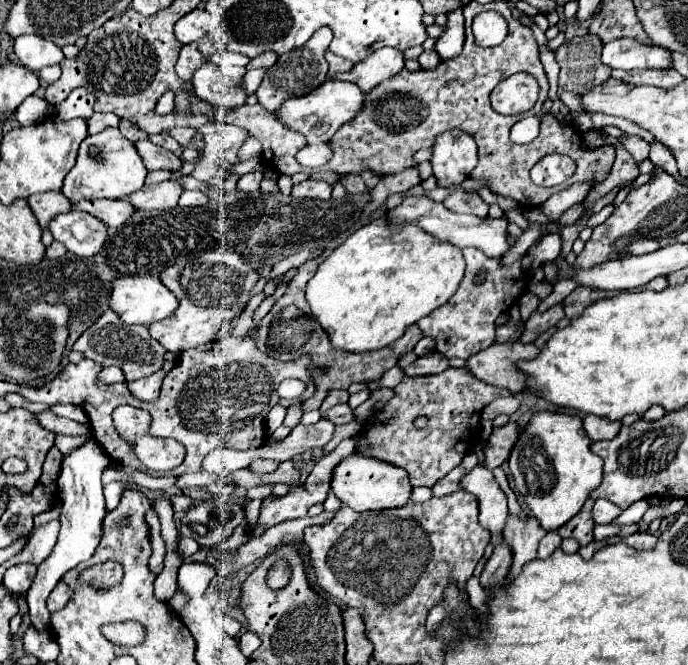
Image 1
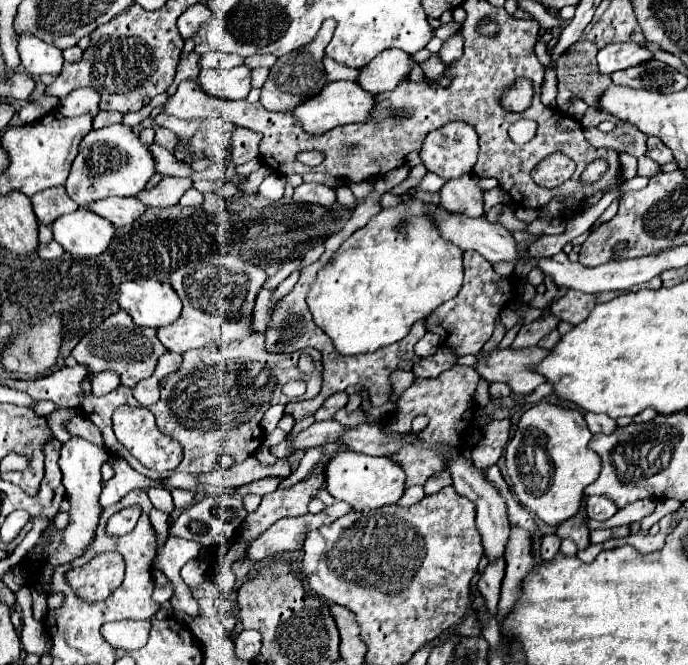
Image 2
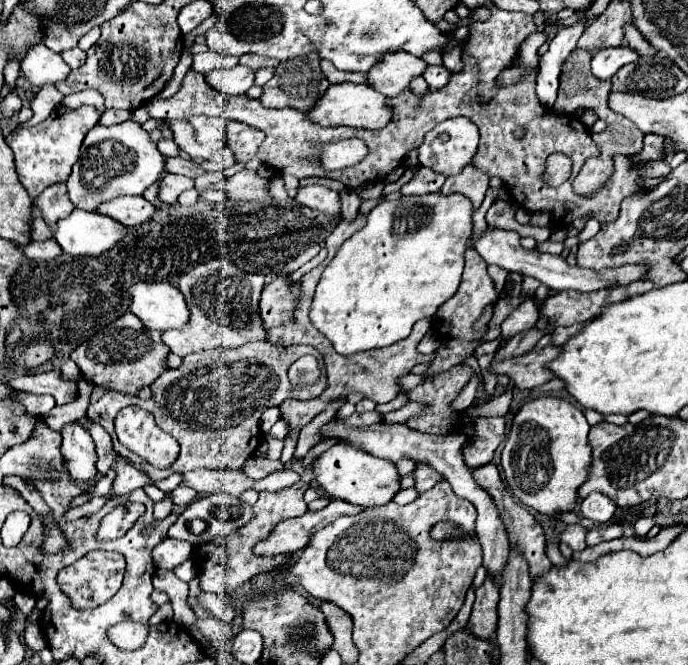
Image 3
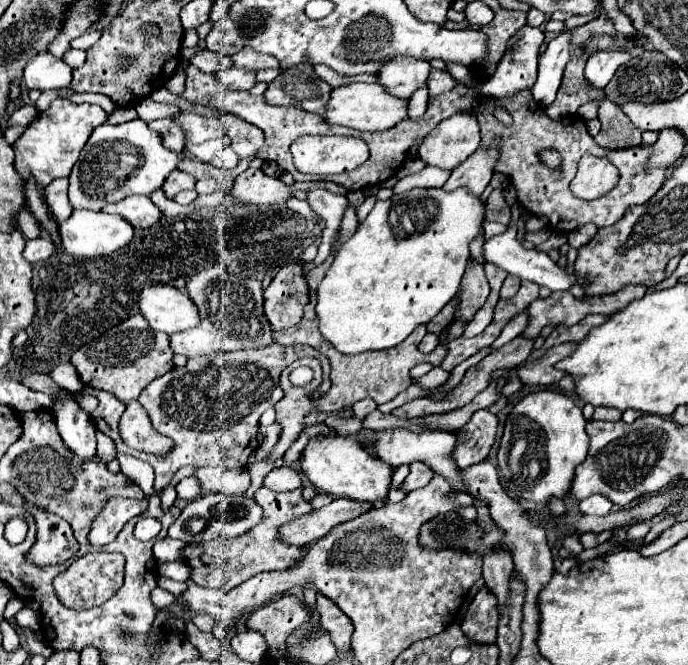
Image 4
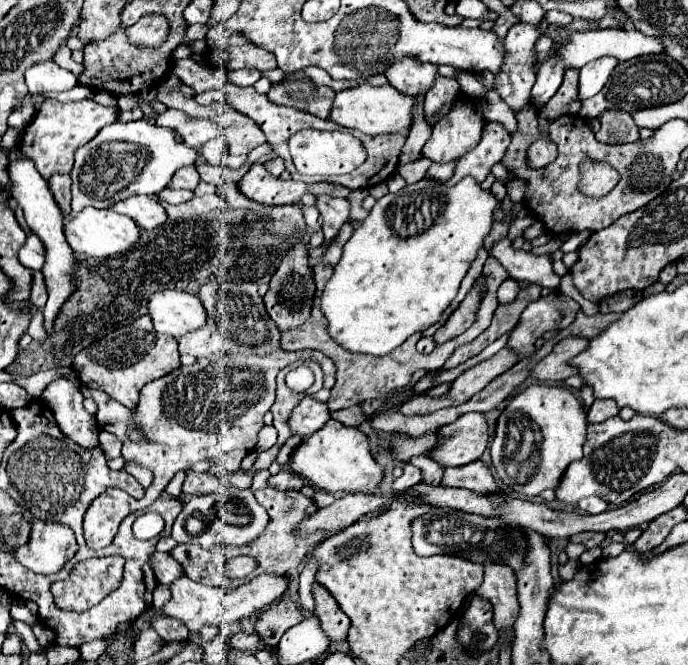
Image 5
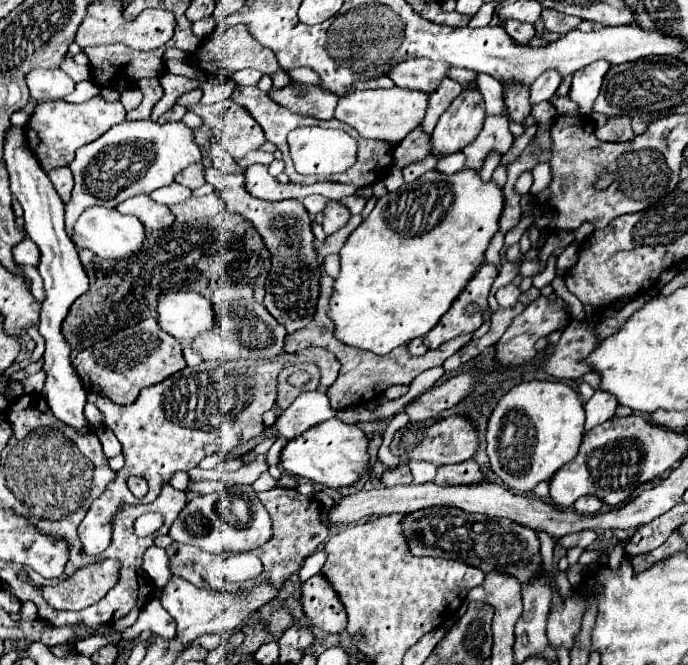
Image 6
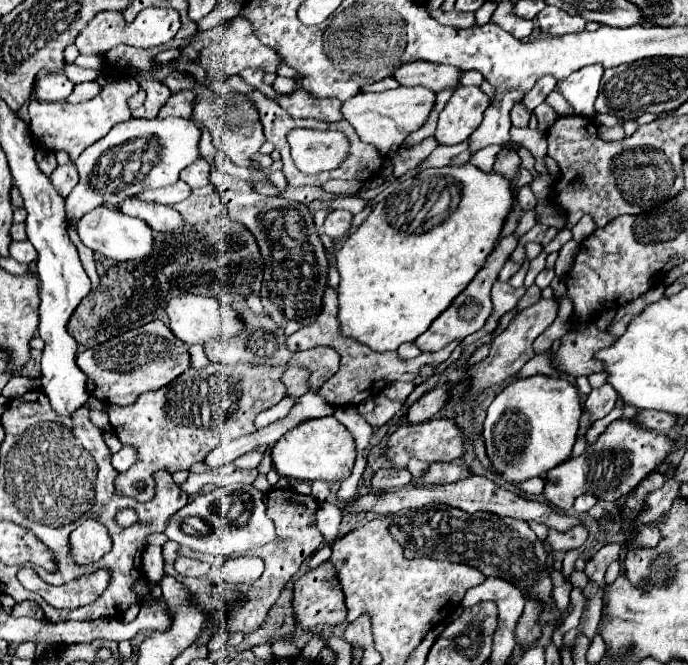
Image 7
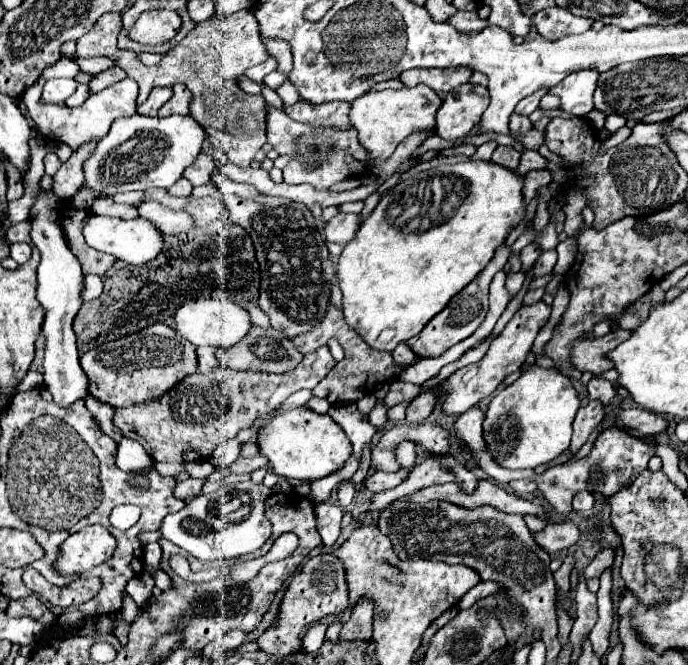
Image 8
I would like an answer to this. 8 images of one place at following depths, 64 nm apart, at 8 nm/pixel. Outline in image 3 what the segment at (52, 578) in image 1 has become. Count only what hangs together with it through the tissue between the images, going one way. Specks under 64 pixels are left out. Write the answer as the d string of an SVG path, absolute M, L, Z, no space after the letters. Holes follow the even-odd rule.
M78 422L62 426L62 456L74 482L86 482L96 474L96 448L90 432Z

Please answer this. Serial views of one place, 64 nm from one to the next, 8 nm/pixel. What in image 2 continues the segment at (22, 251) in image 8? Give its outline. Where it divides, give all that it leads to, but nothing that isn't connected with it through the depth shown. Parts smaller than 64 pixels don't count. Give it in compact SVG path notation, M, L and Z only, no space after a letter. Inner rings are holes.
M54 240L50 244L40 244L36 248L36 256L38 258L44 258L44 260L52 260L52 258L58 258L60 254L64 254L64 250L60 248L60 244L56 244Z

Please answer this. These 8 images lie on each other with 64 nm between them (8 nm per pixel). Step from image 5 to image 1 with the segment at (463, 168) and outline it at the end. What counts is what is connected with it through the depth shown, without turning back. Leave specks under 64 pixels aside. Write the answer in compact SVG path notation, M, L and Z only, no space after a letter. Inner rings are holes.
M460 190L462 198L456 198L456 192L444 200L444 206L458 214L474 214L474 216L488 216L488 204L476 192Z

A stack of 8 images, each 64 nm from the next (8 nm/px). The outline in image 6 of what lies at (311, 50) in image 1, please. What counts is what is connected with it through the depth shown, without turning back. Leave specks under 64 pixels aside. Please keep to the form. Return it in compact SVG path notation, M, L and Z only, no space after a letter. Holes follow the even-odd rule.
M292 82L282 90L270 90L268 94L276 104L292 110L294 114L322 118L322 120L332 120L334 108L338 104L338 96L332 96L330 92L320 92L320 88L316 86L306 86L296 82Z

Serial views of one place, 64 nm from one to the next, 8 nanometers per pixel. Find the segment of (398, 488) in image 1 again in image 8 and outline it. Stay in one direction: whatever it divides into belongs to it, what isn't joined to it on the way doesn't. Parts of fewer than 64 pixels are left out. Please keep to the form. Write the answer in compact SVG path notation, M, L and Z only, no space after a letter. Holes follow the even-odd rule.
M306 406L274 414L274 418L258 428L256 444L260 454L268 458L276 476L296 480L318 480L332 474L352 452L352 444L344 430L328 414L316 414Z

